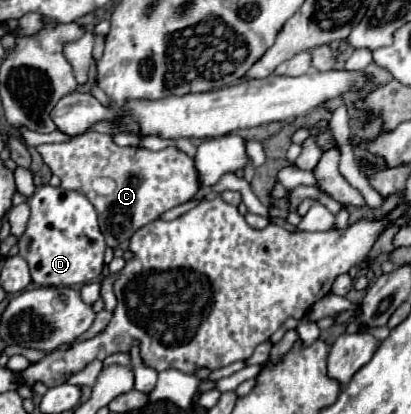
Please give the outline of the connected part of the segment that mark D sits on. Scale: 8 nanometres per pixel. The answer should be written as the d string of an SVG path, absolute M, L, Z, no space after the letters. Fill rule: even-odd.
M43 185L29 197L31 219L19 239L19 255L27 261L31 279L39 287L73 287L97 281L103 273L105 239L95 207L77 191Z

